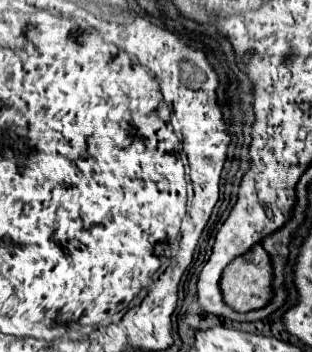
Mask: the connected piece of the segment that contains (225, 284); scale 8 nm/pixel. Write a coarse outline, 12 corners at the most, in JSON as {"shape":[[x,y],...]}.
{"shape":[[262,244],[234,260],[222,294],[236,312],[274,298],[272,260]]}

